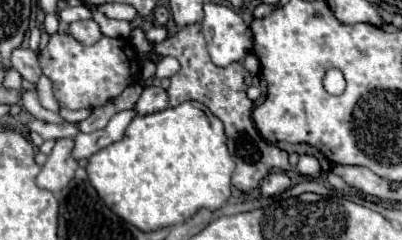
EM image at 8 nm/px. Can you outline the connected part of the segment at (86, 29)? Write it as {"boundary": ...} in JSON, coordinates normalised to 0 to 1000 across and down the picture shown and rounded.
{"boundary":[[[214,79],[174,96],[174,146],[204,188],[234,188],[254,154],[254,129],[234,79]]]}

